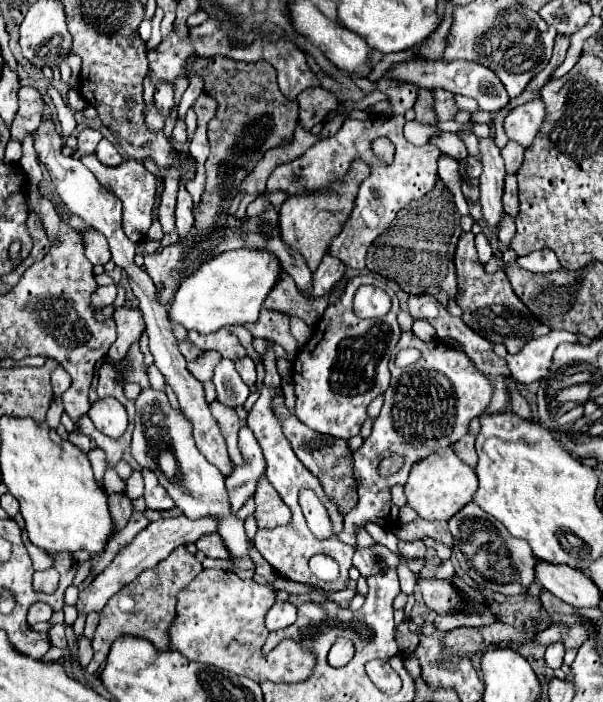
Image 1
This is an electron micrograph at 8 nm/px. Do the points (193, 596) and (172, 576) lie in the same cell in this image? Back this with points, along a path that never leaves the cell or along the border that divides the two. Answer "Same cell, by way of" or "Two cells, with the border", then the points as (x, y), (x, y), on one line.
Two cells, with the border (170, 649), (169, 632), (171, 631), (172, 623), (176, 620), (178, 595), (188, 588), (188, 585), (203, 569)

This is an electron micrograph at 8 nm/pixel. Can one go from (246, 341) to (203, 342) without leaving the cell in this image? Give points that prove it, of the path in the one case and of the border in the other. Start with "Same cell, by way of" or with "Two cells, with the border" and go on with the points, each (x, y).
Two cells, with the border (225, 328), (228, 329), (233, 335), (236, 335), (236, 337), (238, 337), (241, 345), (245, 347), (247, 355)

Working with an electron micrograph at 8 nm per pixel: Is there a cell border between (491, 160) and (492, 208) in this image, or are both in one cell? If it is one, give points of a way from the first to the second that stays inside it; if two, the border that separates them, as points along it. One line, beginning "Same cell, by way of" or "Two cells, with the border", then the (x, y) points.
Same cell, by way of (491, 184)

